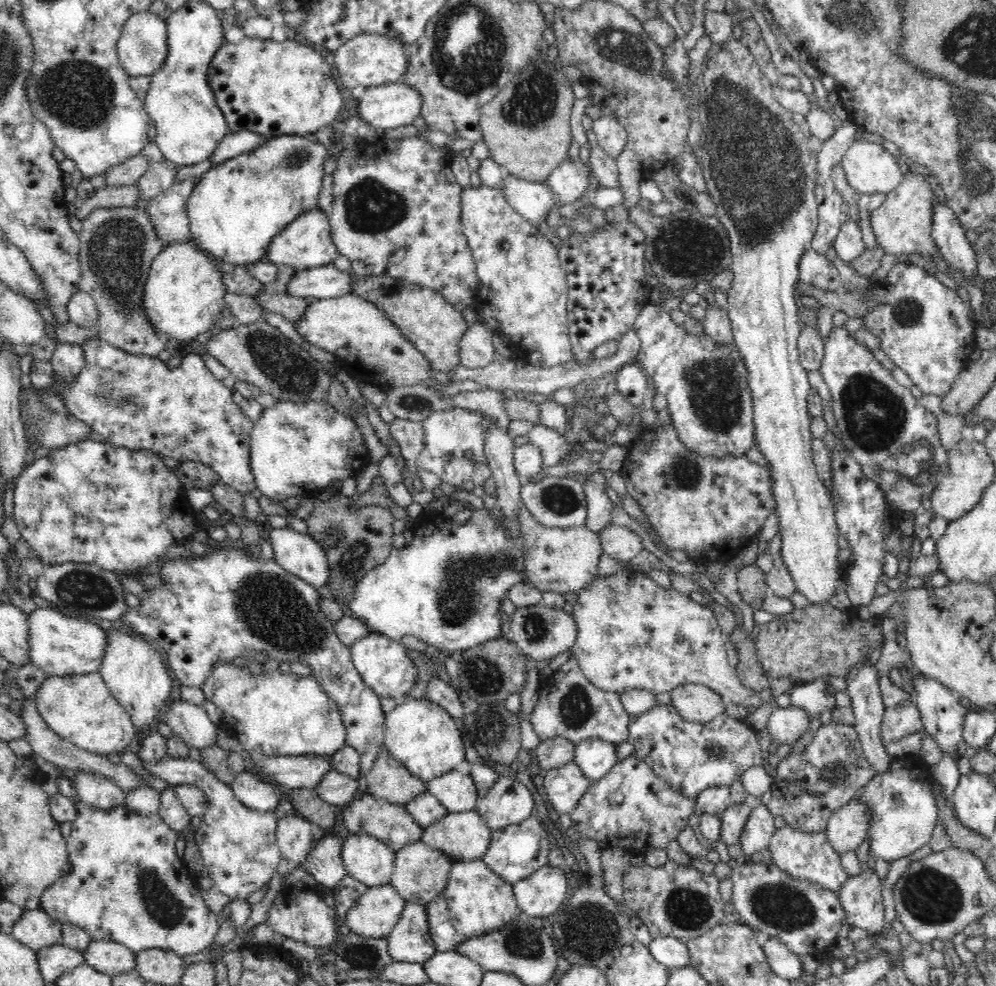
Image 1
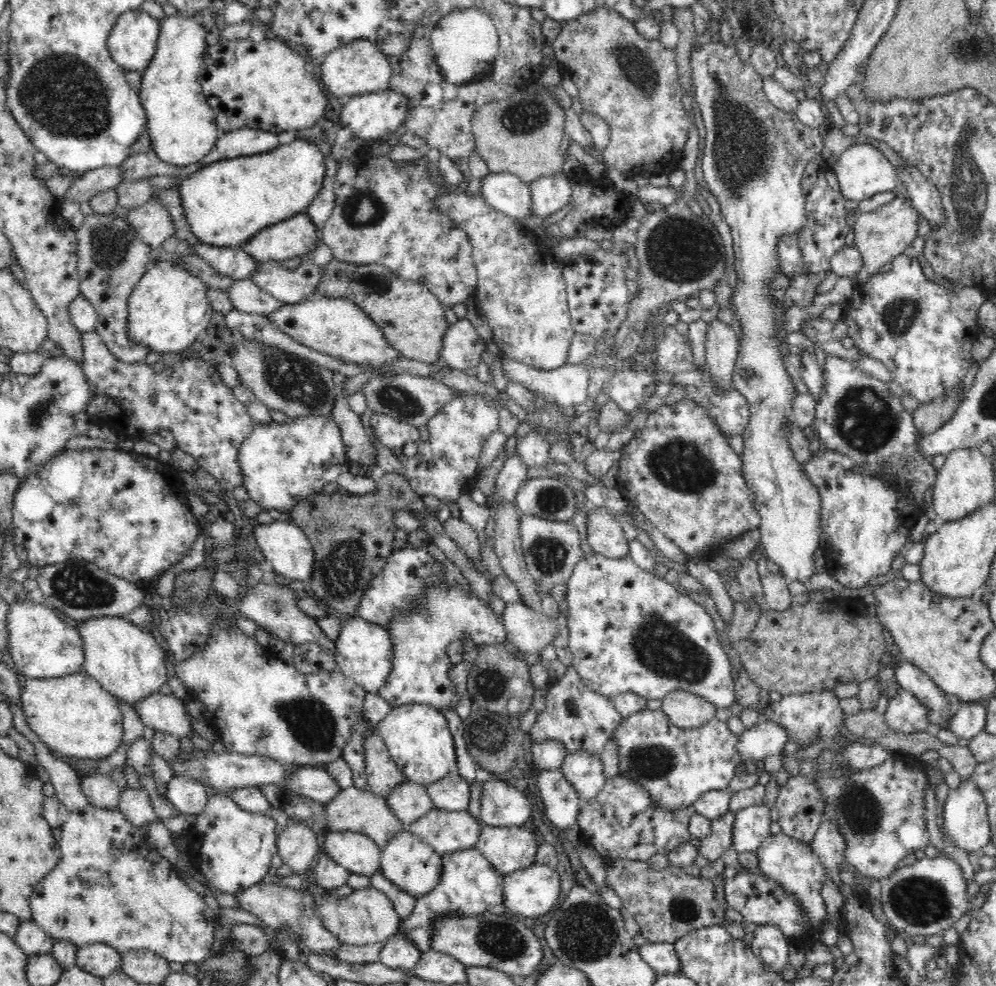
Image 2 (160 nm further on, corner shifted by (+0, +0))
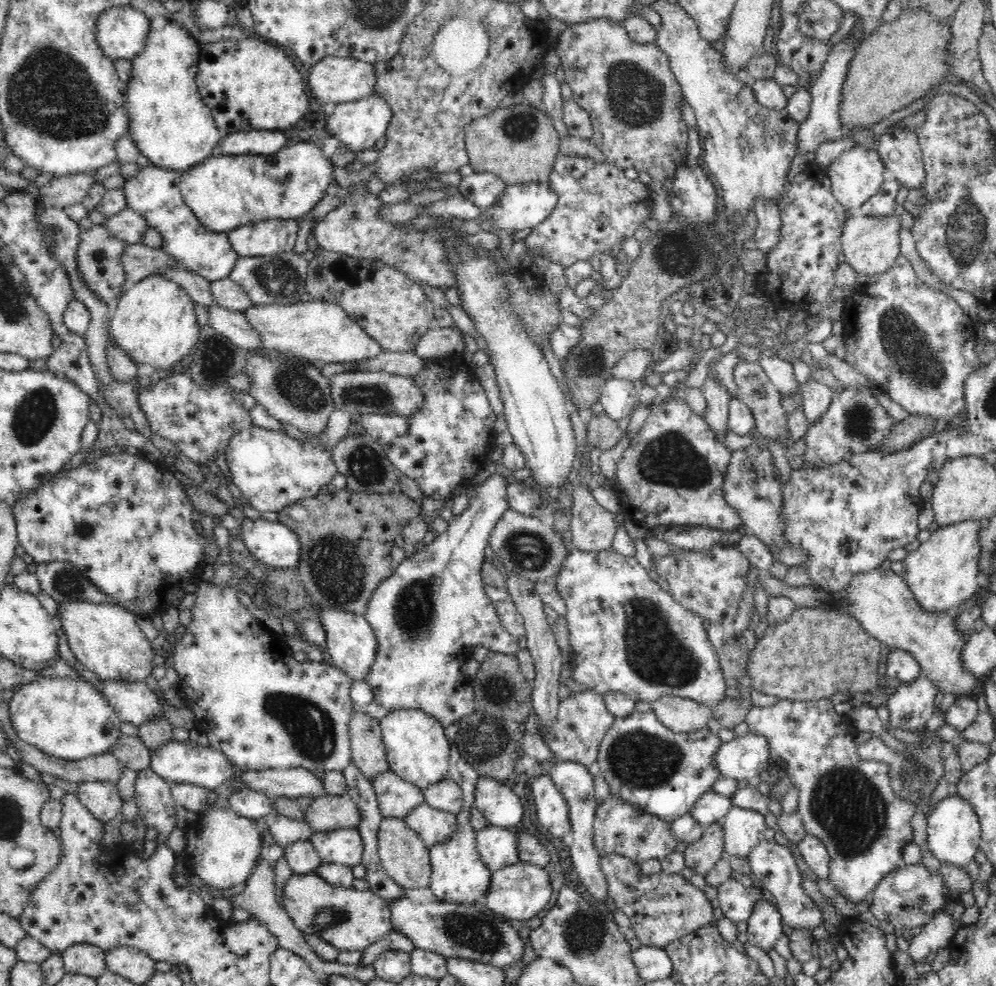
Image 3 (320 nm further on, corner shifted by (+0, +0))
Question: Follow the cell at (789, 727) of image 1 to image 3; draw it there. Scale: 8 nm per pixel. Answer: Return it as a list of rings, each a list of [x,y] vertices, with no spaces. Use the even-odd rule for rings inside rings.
[[[748,732],[720,745],[714,767],[720,777],[739,782],[758,777],[760,772],[770,769],[771,756],[768,739]]]

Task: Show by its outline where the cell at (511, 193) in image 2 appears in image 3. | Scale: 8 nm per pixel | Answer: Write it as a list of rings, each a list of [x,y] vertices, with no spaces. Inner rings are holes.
[[[483,172],[463,176],[457,186],[459,193],[466,199],[474,202],[480,208],[494,204],[503,190],[508,186],[494,173]]]

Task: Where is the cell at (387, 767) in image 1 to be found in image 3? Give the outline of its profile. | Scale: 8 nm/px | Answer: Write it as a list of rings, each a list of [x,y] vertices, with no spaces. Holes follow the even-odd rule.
[[[355,706],[348,728],[352,746],[351,762],[358,767],[362,775],[374,780],[378,774],[390,770],[381,737],[380,721]]]

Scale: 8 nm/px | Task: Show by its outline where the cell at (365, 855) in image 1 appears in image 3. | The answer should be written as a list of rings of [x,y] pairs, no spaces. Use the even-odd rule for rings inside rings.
[[[355,828],[314,831],[309,838],[322,861],[355,867],[361,863],[363,840]]]

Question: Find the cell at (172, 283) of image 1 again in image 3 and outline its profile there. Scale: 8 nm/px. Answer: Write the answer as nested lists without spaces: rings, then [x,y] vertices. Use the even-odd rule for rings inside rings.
[[[156,273],[134,284],[133,288],[116,302],[116,308],[112,311],[109,322],[109,339],[116,347],[120,347],[124,353],[130,355],[130,359],[136,364],[150,364],[158,370],[166,370],[188,356],[192,348],[198,344],[201,328],[195,310],[194,301],[186,295],[180,285]]]

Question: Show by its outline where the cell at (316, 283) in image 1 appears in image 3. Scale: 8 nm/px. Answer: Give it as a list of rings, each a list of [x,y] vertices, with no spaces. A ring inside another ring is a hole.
[[[292,250],[259,257],[239,256],[227,278],[240,285],[254,305],[292,305],[307,292],[306,276],[308,260]]]

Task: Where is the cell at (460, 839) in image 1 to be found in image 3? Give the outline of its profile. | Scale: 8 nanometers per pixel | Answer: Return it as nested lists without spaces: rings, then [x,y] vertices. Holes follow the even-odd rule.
[[[428,803],[418,804],[403,819],[424,844],[430,848],[456,834],[456,814],[432,808]]]

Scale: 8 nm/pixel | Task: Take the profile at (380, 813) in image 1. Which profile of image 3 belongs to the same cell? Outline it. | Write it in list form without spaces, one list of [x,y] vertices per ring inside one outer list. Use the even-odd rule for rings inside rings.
[[[324,795],[313,798],[303,820],[312,831],[334,831],[360,826],[362,813],[346,795]]]

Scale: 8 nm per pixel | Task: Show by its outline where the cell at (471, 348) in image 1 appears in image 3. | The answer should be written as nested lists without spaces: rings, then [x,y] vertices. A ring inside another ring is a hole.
[[[435,325],[420,338],[420,342],[416,344],[413,352],[422,359],[461,356],[465,350],[463,339],[464,334],[458,327],[439,327]]]

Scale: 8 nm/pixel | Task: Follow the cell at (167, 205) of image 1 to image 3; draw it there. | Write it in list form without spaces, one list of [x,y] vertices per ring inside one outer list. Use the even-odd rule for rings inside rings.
[[[131,208],[109,215],[102,225],[108,229],[110,236],[128,244],[140,243],[142,234],[149,227],[145,216]]]

